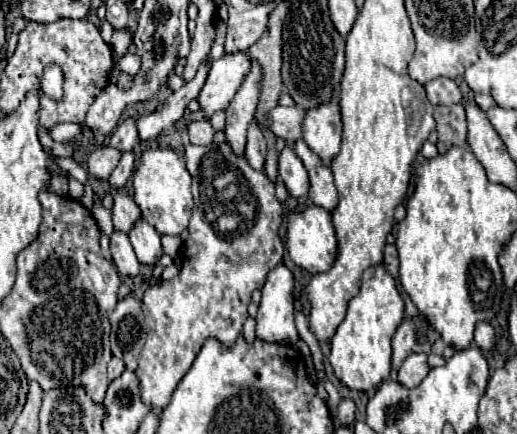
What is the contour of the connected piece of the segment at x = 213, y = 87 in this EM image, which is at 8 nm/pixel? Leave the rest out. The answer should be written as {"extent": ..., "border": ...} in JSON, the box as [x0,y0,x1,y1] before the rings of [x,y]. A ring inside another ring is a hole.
{"extent":[198,52,250,116],"border":[[[244,52],[224,54],[220,60],[214,60],[208,80],[198,96],[200,112],[212,116],[218,110],[226,110],[236,94],[236,78],[244,78],[246,70],[250,70],[250,60]]]}

